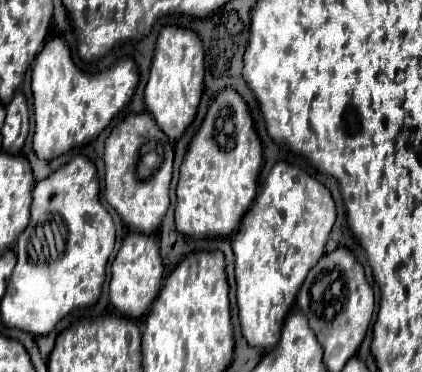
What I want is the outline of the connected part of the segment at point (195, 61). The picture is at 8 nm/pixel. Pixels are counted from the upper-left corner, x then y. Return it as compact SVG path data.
M164 26L156 40L154 60L150 68L150 80L144 90L146 108L158 122L166 136L180 138L188 124L194 120L198 102L204 88L204 54L200 50L200 38L194 30L180 26Z

